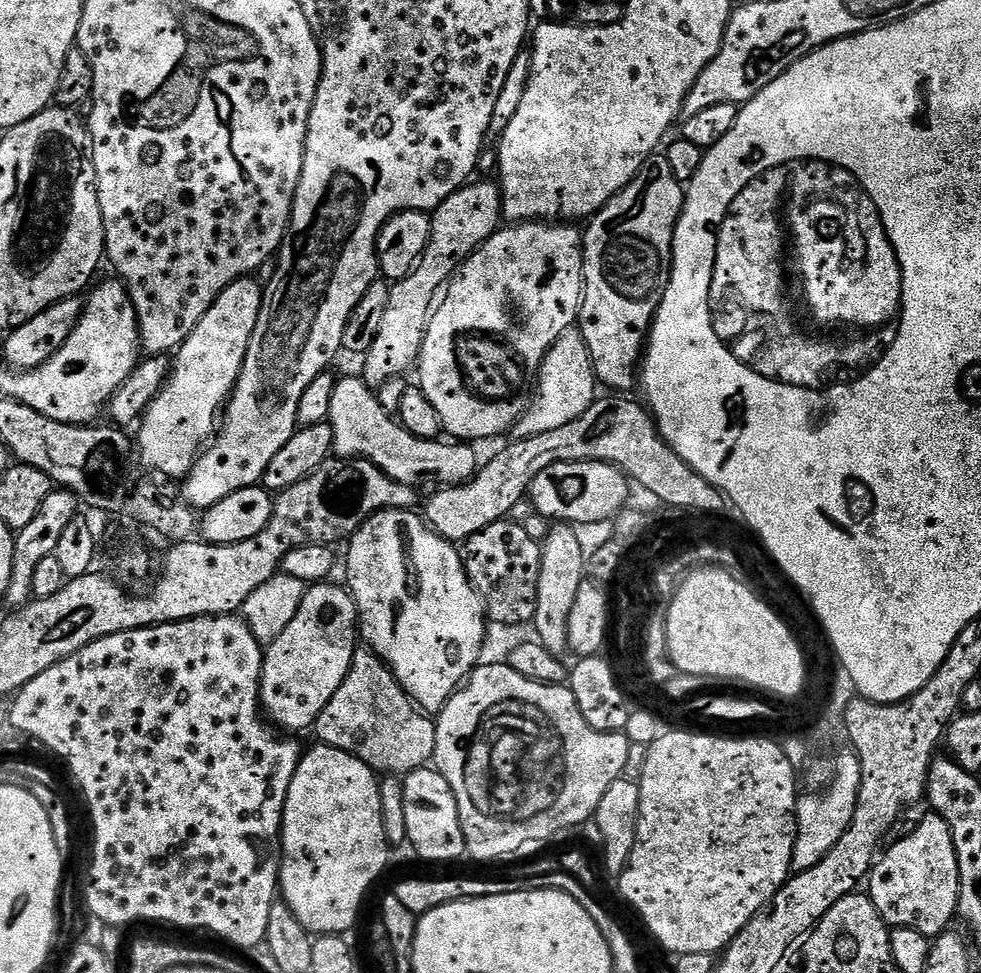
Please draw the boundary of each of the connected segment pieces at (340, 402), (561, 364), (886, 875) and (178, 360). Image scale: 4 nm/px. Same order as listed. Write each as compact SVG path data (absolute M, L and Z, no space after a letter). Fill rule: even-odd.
M359 375L348 376L337 379L334 386L334 398L330 398L330 414L327 423L332 425L334 430L334 442L332 443L333 453L337 457L346 460L368 460L378 470L382 470L394 482L402 482L413 486L421 486L429 480L432 486L455 486L464 484L472 479L478 471L476 464L475 447L469 446L464 442L448 442L452 444L440 444L439 439L423 440L414 434L410 434L400 423L399 419L393 413L382 410L379 395L373 389L369 388L367 383Z
M569 330L554 342L540 367L534 385L534 399L518 423L512 425L512 440L534 438L534 434L546 434L546 430L558 430L574 418L582 418L586 410L598 399L598 381L590 358L590 350L578 330Z
M928 814L928 817L913 830L909 836L901 838L897 844L889 843L886 851L877 859L867 881L866 894L874 902L878 914L884 923L892 928L909 928L918 930L918 934L929 938L944 935L949 931L948 924L957 919L958 894L960 893L960 875L958 874L958 858L954 850L954 838L950 834L950 826L941 816Z
M256 278L234 281L230 286L226 286L226 290L222 290L222 294L218 294L210 310L206 310L198 326L194 326L194 330L180 345L172 360L172 370L168 373L167 384L158 394L158 398L150 402L138 424L140 433L135 433L134 436L139 459L144 459L149 464L145 464L149 469L158 470L169 478L183 478L196 465L196 458L205 445L217 435L218 417L227 405L229 396L236 389L246 350L254 334L254 326L258 326L258 314L264 305L264 293L265 289Z

